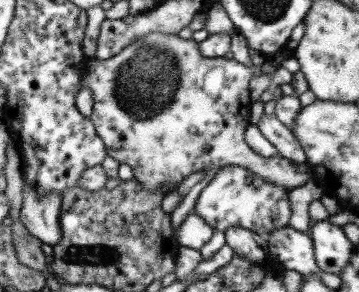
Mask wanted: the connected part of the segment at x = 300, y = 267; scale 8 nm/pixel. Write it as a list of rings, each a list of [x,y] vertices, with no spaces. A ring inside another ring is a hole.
[[[287,226],[267,234],[266,240],[269,246],[269,256],[274,258],[284,271],[295,271],[301,276],[318,275],[321,272],[315,260],[313,241],[309,234],[298,232]]]

